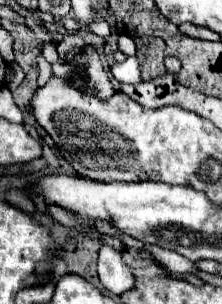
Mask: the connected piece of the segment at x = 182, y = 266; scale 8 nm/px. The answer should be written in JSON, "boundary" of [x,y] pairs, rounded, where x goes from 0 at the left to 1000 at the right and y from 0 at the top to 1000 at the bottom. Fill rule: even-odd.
{"boundary":[[[644,803],[653,809],[653,822],[662,829],[680,829],[680,842],[716,862],[716,868],[734,868],[761,895],[779,895],[779,901],[851,901],[869,882],[878,882],[878,868],[860,862],[860,855],[833,855],[824,842],[806,842],[797,829],[770,829],[770,822],[743,822],[743,816],[725,816],[725,809],[689,809],[689,803]]]}

